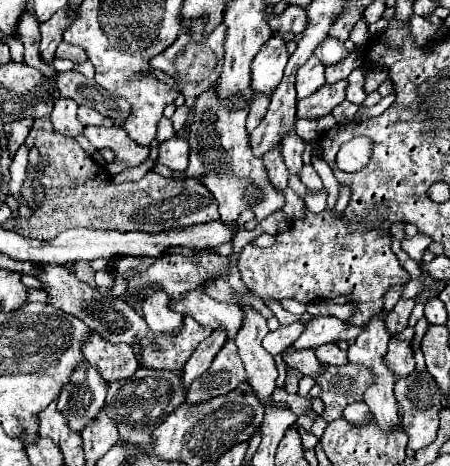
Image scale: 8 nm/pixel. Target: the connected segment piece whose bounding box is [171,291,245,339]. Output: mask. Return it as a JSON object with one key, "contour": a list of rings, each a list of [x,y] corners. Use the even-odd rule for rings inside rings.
{"contour":[[[191,291],[183,301],[171,303],[173,311],[193,317],[199,325],[211,329],[223,329],[227,339],[235,339],[243,323],[243,309],[229,303],[219,303],[203,291]]]}

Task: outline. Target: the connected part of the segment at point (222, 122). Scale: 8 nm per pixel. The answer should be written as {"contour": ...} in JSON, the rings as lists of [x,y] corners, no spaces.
{"contour":[[[219,81],[211,83],[207,91],[195,97],[191,107],[189,125],[189,165],[185,173],[199,179],[217,199],[221,221],[233,223],[241,211],[250,209],[256,220],[261,221],[285,207],[283,191],[275,189],[267,177],[263,157],[255,157],[251,149],[251,139],[245,129],[245,119],[249,115],[249,103],[243,95],[231,95],[219,99]]]}

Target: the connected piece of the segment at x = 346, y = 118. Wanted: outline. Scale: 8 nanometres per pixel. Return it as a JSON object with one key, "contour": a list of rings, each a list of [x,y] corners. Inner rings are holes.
{"contour":[[[345,99],[341,104],[333,109],[332,115],[339,124],[345,124],[354,120],[358,110],[358,105],[355,105]]]}

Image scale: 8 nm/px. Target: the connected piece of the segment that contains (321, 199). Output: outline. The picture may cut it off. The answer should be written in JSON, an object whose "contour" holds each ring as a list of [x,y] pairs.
{"contour":[[[325,189],[319,191],[319,193],[309,191],[309,195],[307,195],[307,199],[305,199],[305,205],[307,205],[307,209],[309,209],[311,213],[319,215],[321,211],[325,211],[325,199],[327,199],[327,191],[325,191]]]}

